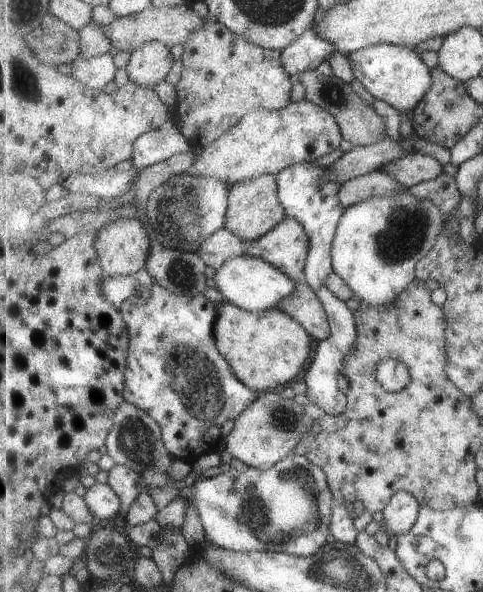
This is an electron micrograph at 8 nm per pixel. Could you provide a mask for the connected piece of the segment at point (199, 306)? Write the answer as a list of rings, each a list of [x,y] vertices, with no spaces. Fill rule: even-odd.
[[[146,267],[137,273],[106,276],[103,283],[103,295],[123,313],[127,333],[129,333],[129,363],[125,379],[125,395],[127,402],[144,409],[161,424],[163,441],[174,458],[194,462],[203,453],[219,452],[223,425],[229,419],[236,420],[239,415],[258,398],[253,388],[247,387],[233,371],[231,363],[219,351],[216,344],[215,322],[219,307],[207,299],[199,297],[183,297],[167,291],[161,283],[157,283]],[[137,287],[147,287],[151,297],[144,304],[133,304],[132,298]]]

